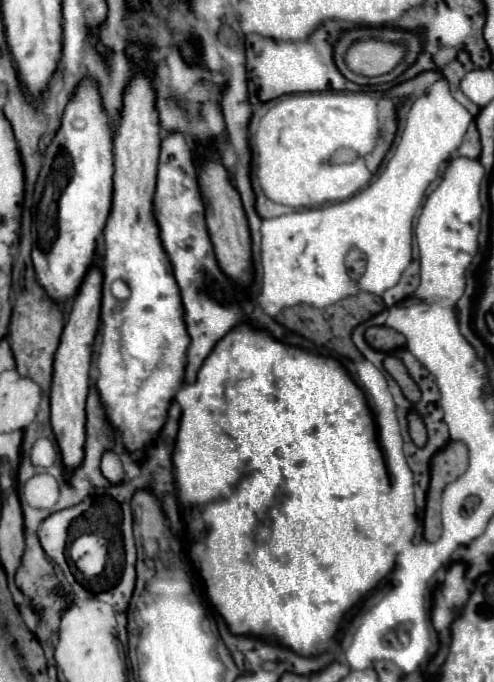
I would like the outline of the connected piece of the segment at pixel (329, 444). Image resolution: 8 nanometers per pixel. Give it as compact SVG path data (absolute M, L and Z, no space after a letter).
M238 325L234 327L224 339L220 339L216 343L216 349L212 349L212 353L206 357L204 365L200 367L198 371L198 377L196 377L196 383L192 385L184 385L178 389L176 397L174 397L180 407L182 407L182 417L180 417L180 431L178 431L178 437L176 437L176 443L174 447L174 470L176 485L178 485L178 499L180 499L180 505L182 505L182 511L186 511L186 521L190 525L190 535L192 535L192 551L196 553L198 557L198 563L200 563L200 575L202 579L206 581L206 589L208 589L208 597L212 601L212 605L218 609L218 613L226 619L228 627L232 633L236 635L256 635L256 637L264 637L272 643L278 643L278 645L284 645L300 655L314 655L314 653L322 653L328 649L328 643L334 639L338 627L340 627L340 621L344 619L344 611L350 611L358 601L362 601L362 597L372 591L394 567L394 561L396 561L396 551L390 543L392 535L390 535L390 525L392 525L392 499L390 499L390 479L388 479L388 473L386 473L386 465L384 465L384 457L380 453L380 447L378 447L378 439L376 439L376 423L374 423L374 417L372 417L372 411L364 399L364 393L360 391L360 387L350 379L350 375L346 373L346 369L330 359L330 357L320 357L320 355L312 355L312 353L306 353L306 351L300 351L300 349L294 349L294 347L286 347L278 341L274 341L266 331L256 331L248 325Z

